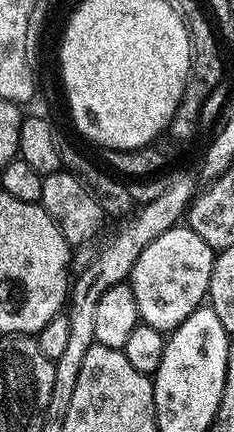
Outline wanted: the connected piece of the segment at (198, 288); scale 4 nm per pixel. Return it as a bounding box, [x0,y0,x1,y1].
[128,225,215,333]

